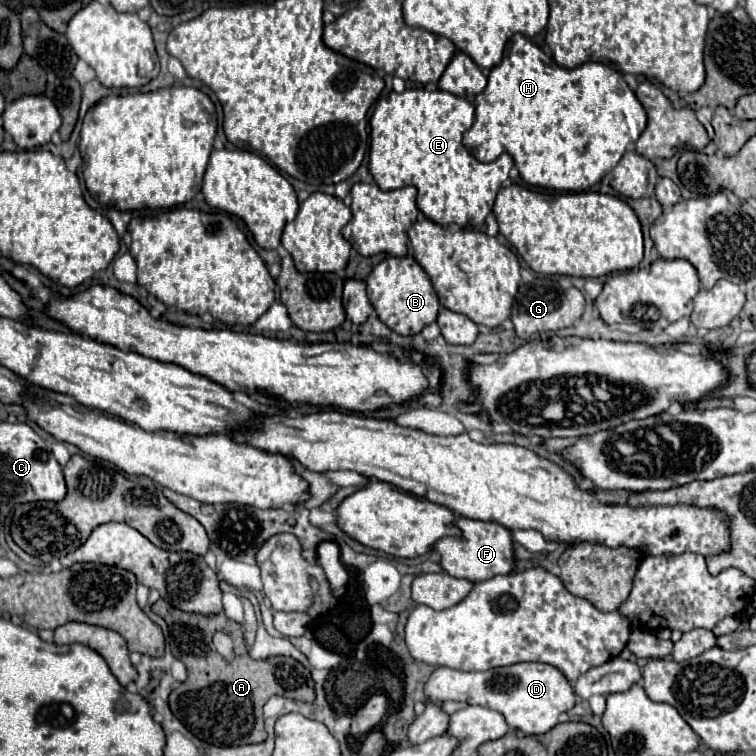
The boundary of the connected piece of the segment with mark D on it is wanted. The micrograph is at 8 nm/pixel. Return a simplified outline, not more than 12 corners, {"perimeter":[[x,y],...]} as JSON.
{"perimeter":[[546,663],[484,673],[436,667],[430,701],[464,701],[542,735],[570,711],[568,679]]}

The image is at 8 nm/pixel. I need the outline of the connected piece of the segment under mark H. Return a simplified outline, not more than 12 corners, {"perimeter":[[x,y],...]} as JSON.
{"perimeter":[[520,33],[462,139],[528,185],[584,191],[646,111],[618,71]]}

